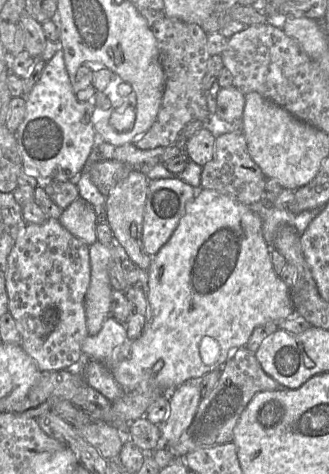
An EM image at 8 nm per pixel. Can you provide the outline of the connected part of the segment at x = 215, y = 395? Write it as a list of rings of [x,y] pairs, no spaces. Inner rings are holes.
[[[246,347],[234,350],[220,371],[221,375],[216,386],[201,399],[189,428],[177,442],[167,446],[168,451],[175,457],[184,458],[186,454],[196,449],[232,442],[234,428],[252,398],[261,391],[282,388],[263,370],[255,353]]]

